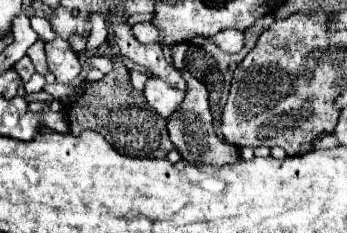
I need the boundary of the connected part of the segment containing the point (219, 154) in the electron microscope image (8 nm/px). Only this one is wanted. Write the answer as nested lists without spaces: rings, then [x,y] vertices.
[[[178,43],[172,47],[172,65],[182,73],[184,81],[186,81],[186,95],[182,99],[182,103],[178,105],[176,113],[172,113],[172,117],[168,117],[168,135],[170,141],[174,143],[174,147],[180,151],[182,159],[186,159],[188,163],[194,165],[214,165],[214,167],[222,167],[228,163],[238,161],[238,147],[228,145],[226,141],[220,141],[220,137],[216,137],[214,127],[212,127],[212,119],[208,117],[208,99],[206,99],[206,87],[202,81],[198,81],[188,69],[186,69],[186,49],[188,43]]]

